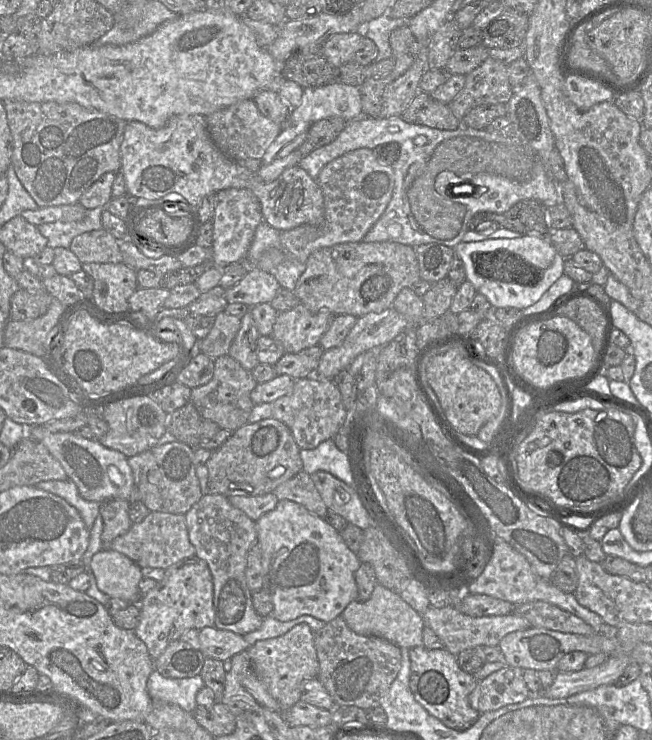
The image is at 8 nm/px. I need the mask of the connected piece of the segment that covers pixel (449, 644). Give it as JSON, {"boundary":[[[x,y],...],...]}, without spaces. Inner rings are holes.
{"boundary":[[[453,606],[443,608],[429,607],[422,615],[425,627],[431,628],[441,640],[443,647],[454,655],[468,648],[498,646],[507,634],[530,627],[527,619],[513,613],[506,615],[471,617]]]}

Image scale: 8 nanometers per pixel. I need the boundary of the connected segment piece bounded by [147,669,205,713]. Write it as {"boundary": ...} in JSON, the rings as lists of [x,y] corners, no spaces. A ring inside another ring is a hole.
{"boundary":[[[154,669],[147,680],[147,691],[153,702],[177,704],[193,713],[196,694],[204,686],[200,674],[190,678],[167,678]]]}

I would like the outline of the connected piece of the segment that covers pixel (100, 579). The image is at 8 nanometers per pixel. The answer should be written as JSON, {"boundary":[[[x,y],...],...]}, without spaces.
{"boundary":[[[102,549],[91,558],[90,569],[97,587],[110,598],[139,604],[139,582],[143,575],[141,568],[126,555],[115,550]]]}

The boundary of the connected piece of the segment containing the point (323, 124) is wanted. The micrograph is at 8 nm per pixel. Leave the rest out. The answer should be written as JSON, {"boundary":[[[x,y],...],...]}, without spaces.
{"boundary":[[[327,117],[312,123],[308,129],[305,141],[298,148],[302,156],[307,156],[312,151],[331,143],[347,125],[341,117]]]}

